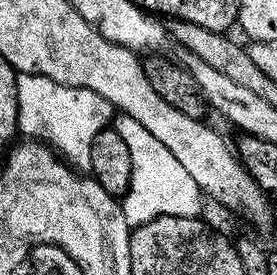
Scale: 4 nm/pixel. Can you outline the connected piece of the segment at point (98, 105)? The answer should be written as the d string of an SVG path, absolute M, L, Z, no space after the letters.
M17 73L16 83L20 101L19 133L25 139L39 140L53 147L75 169L90 171L90 144L94 144L94 136L114 118L114 108L106 96L98 96L90 88L70 88L37 74Z

